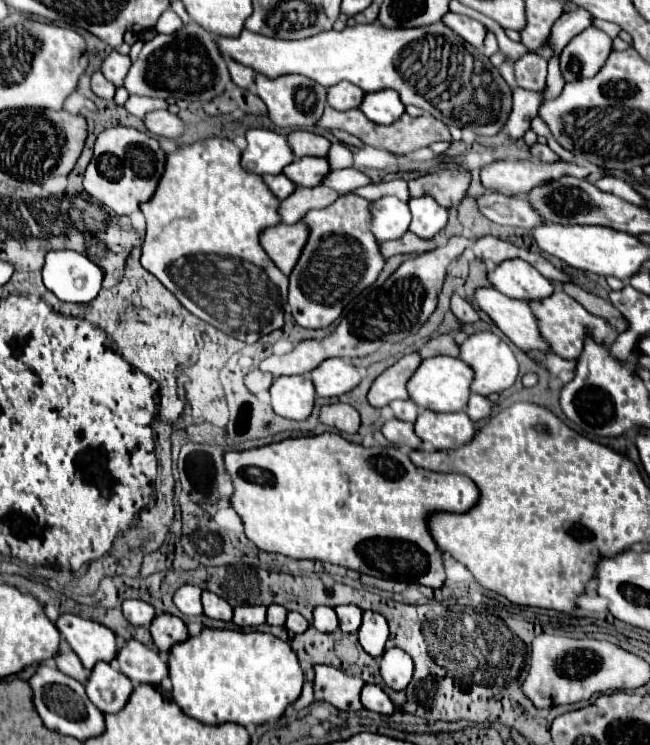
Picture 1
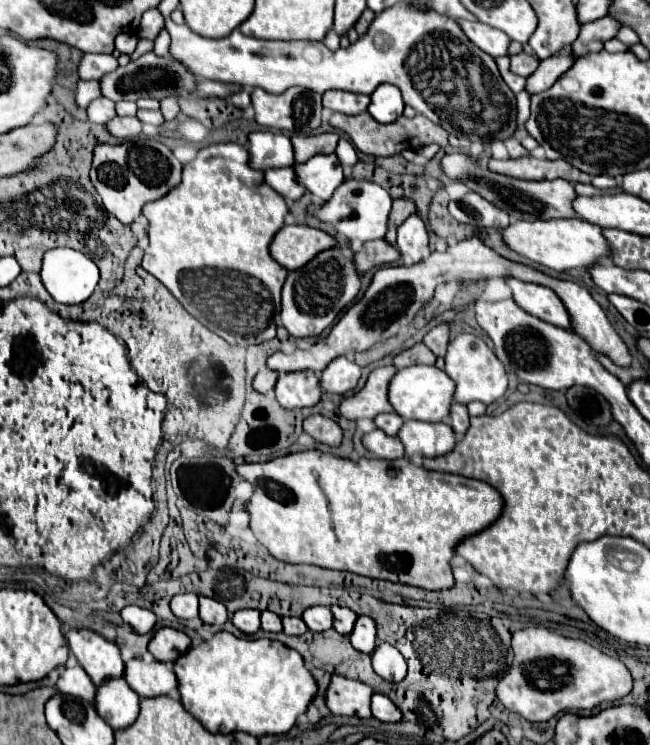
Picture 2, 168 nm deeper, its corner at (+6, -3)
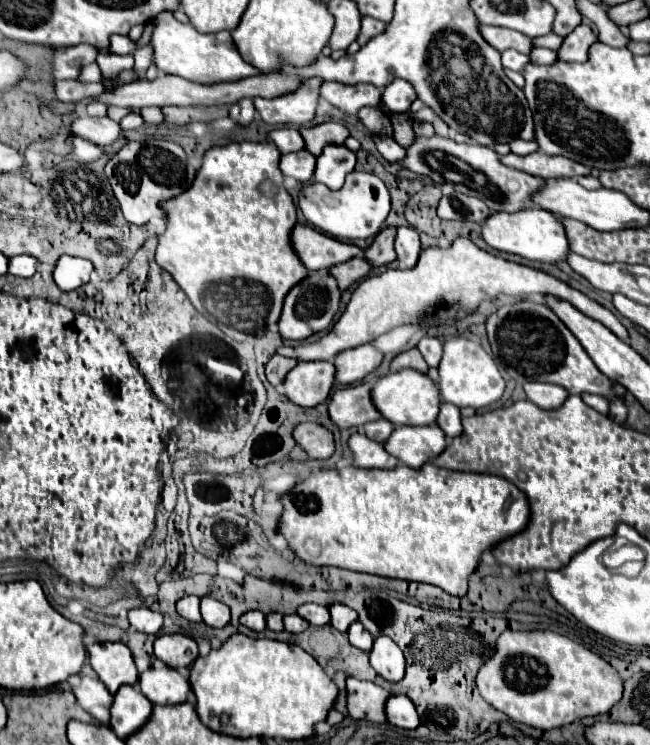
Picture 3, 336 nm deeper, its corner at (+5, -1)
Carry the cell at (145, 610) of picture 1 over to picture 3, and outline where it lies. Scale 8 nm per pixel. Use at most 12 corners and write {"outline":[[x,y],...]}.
{"outline":[[149,608],[129,610],[129,622],[143,634],[157,634],[163,616]]}

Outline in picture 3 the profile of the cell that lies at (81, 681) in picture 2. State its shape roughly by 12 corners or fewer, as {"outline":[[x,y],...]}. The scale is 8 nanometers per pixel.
{"outline":[[83,676],[73,688],[79,704],[109,722],[113,696],[97,678]]}

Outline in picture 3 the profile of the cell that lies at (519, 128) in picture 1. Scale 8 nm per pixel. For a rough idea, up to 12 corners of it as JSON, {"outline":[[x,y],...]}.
{"outline":[[581,24],[565,36],[559,60],[585,62],[597,34]]}

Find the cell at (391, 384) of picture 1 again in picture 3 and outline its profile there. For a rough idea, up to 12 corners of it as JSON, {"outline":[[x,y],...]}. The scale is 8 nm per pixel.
{"outline":[[369,382],[335,390],[331,422],[345,430],[379,420]]}

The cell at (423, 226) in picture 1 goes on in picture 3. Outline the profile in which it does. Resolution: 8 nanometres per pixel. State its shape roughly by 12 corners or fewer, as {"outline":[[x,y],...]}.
{"outline":[[403,226],[395,236],[397,266],[417,264],[421,242],[419,232]]}

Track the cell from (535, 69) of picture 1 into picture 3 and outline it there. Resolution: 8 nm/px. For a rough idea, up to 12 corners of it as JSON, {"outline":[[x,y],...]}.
{"outline":[[517,50],[501,52],[503,68],[521,72],[529,56]]}

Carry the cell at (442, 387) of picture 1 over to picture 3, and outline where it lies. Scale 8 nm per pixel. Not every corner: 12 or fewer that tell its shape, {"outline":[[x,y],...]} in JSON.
{"outline":[[415,370],[381,376],[373,404],[395,426],[433,426],[439,390]]}

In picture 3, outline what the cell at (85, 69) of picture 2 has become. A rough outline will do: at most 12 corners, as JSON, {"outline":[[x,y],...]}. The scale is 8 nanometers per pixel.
{"outline":[[91,44],[51,48],[51,76],[79,76],[97,58]]}

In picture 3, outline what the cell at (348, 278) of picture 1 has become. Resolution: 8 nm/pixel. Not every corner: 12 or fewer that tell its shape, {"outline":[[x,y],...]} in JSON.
{"outline":[[325,272],[285,298],[279,334],[305,340],[327,328],[341,290]]}

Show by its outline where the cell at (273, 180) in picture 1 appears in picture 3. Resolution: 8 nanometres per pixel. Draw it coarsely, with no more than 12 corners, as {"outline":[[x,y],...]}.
{"outline":[[309,150],[283,154],[281,172],[309,182],[315,156]]}

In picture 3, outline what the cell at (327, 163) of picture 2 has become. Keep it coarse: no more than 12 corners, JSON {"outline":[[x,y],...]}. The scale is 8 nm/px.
{"outline":[[329,144],[313,180],[337,190],[355,168],[355,152]]}

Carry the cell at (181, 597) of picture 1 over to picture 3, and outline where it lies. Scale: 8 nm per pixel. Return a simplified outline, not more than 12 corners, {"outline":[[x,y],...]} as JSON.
{"outline":[[185,596],[177,612],[189,622],[201,622],[199,598]]}

